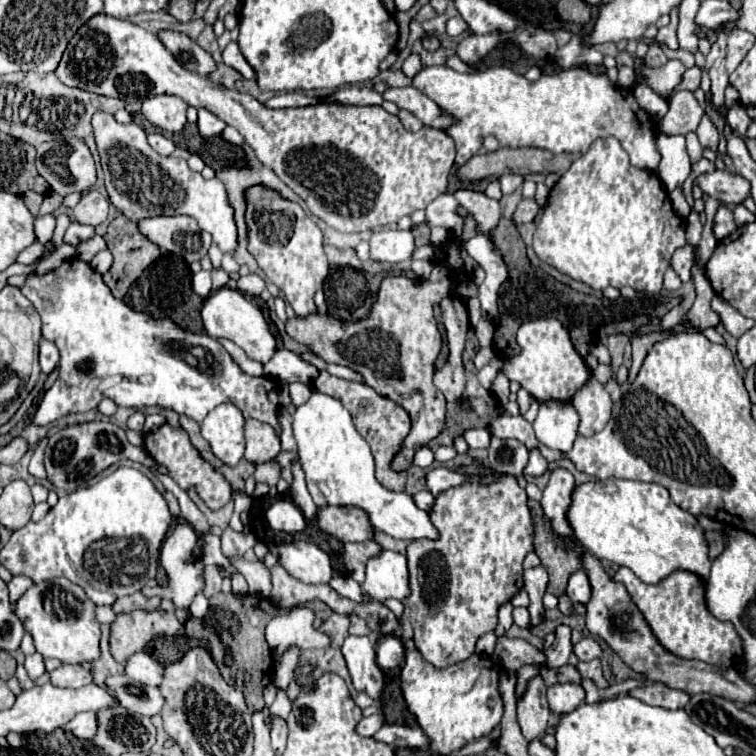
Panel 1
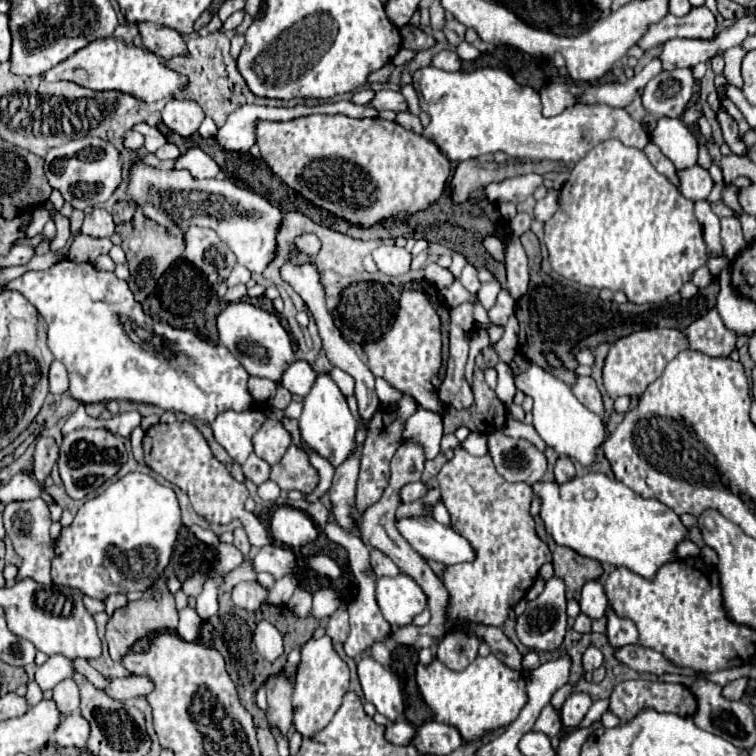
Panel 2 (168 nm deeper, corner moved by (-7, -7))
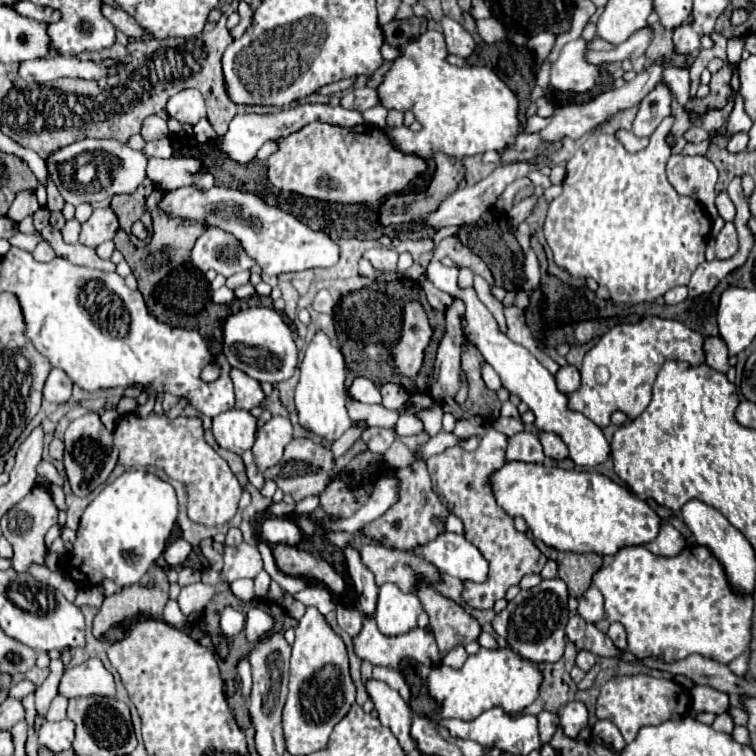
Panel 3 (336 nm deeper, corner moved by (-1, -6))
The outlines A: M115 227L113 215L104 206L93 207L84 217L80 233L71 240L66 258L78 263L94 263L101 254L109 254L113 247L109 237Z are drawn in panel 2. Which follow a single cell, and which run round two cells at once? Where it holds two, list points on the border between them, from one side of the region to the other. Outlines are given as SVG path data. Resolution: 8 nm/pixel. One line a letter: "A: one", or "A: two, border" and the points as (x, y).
A: two, border (80, 233), (93, 237), (108, 238)

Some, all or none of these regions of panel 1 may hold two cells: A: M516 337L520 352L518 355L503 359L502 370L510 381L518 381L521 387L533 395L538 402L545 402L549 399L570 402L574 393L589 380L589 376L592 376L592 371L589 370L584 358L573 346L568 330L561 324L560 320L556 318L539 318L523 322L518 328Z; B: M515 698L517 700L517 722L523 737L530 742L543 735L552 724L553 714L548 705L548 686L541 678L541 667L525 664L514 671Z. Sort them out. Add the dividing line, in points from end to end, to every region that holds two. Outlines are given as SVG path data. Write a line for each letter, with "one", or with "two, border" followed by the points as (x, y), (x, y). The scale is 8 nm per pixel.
A: one
B: two, border (540, 676), (535, 676), (528, 683), (526, 691), (517, 700)

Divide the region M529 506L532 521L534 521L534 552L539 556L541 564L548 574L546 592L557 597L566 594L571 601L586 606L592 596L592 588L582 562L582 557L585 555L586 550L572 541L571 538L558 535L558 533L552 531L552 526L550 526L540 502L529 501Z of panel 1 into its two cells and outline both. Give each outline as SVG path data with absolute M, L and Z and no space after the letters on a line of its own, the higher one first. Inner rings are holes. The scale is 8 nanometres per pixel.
M529 501L529 506L532 521L534 521L534 552L539 556L541 564L548 574L546 592L561 597L566 594L569 578L573 576L573 573L583 568L582 557L585 555L586 550L578 543L572 541L571 538L558 535L558 533L552 531L552 526L550 526L540 502Z
M584 568L579 569L569 578L566 595L571 601L581 603L583 606L591 600L592 588Z

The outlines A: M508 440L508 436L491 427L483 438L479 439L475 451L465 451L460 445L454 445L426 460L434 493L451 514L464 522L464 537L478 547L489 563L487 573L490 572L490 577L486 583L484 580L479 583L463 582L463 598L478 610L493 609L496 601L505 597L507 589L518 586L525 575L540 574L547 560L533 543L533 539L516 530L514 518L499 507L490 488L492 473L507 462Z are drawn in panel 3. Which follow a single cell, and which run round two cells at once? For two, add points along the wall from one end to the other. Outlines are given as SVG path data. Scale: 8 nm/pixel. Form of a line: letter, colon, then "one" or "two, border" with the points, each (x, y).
A: one

